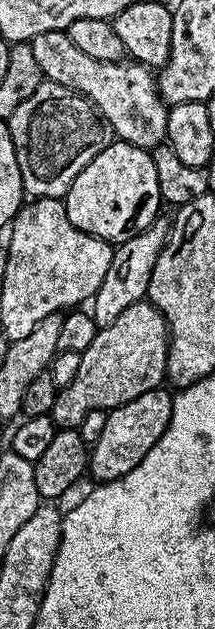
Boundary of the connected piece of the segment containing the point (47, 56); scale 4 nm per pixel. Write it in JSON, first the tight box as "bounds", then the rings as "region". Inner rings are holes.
{"bounds":[29,31,168,150],"region":[[[65,31],[40,34],[29,43],[43,77],[89,100],[110,124],[111,133],[117,139],[147,150],[157,148],[166,140],[168,108],[158,95],[156,76],[151,69],[137,62],[96,62],[96,58],[88,58],[88,54],[76,50]]]}

